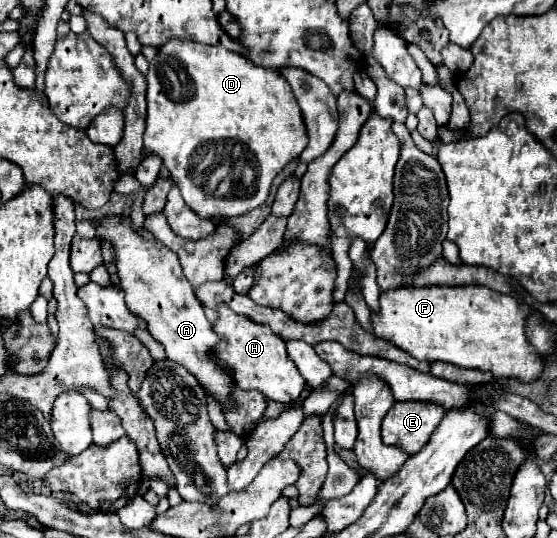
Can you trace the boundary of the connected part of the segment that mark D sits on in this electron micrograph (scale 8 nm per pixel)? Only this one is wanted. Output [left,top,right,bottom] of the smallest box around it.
[145,38,307,220]

